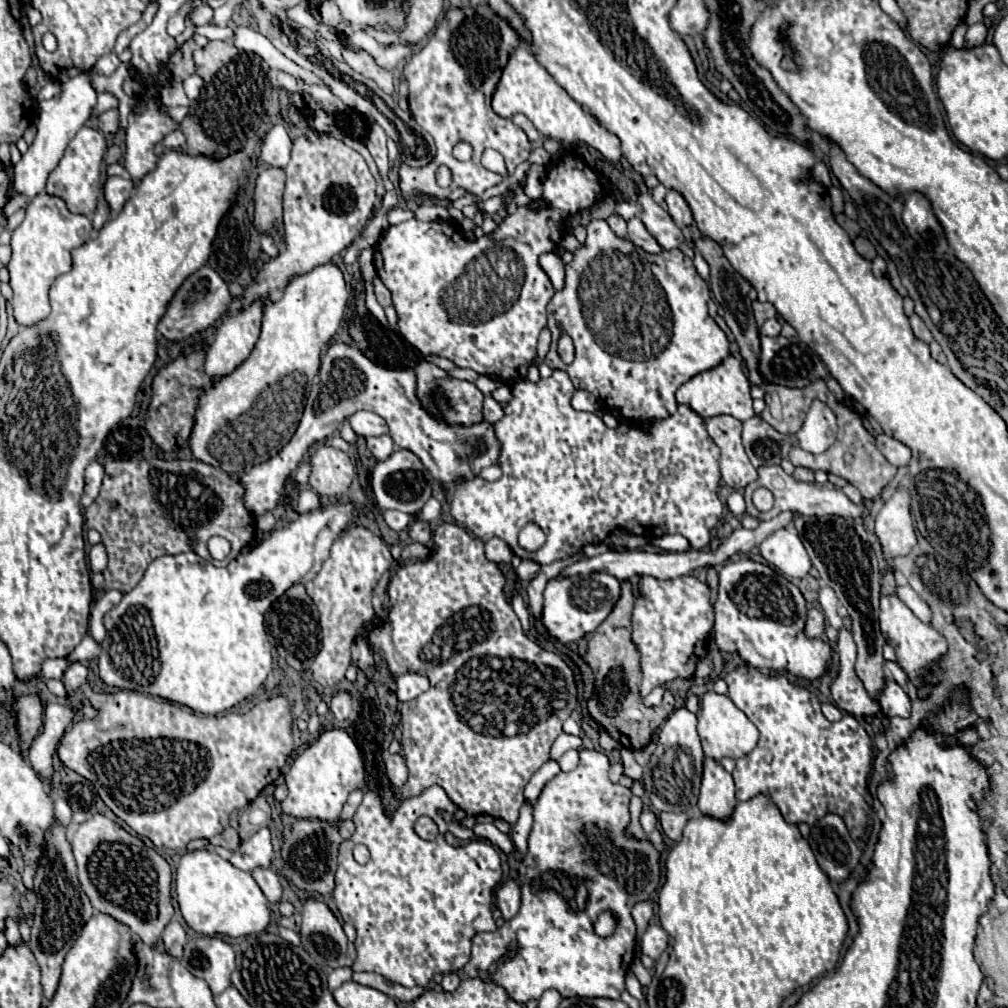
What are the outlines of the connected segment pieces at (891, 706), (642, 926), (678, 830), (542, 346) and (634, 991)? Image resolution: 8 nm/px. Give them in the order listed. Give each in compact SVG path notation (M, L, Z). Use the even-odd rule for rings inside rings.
M886 678L884 688L878 696L878 704L884 712L884 716L892 718L892 716L910 716L910 698L906 696L904 688L898 686L892 678Z
M642 900L642 902L634 904L632 918L634 918L636 928L638 928L638 940L642 938L642 934L644 934L644 930L646 930L652 916L654 916L654 912L652 912L652 902L650 900Z
M662 812L662 814L658 816L658 822L660 822L660 832L662 832L666 838L678 842L678 840L682 838L682 828L686 826L688 816L686 816L686 814Z
M544 328L544 330L540 332L540 338L538 338L538 358L536 358L536 364L540 364L540 362L544 360L548 348L550 348L550 342L552 342L552 338L550 338L550 330Z
M628 974L628 976L626 976L626 990L628 990L634 998L638 998L638 1000L644 998L644 994L642 994L642 984L636 980L634 974Z

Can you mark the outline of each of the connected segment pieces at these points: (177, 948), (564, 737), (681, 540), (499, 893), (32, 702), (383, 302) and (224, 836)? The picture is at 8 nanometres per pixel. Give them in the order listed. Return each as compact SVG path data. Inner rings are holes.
M170 922L166 926L166 930L162 932L162 942L164 942L164 952L174 956L174 958L182 958L182 952L184 952L184 946L188 942L188 936L186 936L186 930L178 924L178 922Z
M560 734L552 746L552 760L560 760L560 756L566 750L580 750L582 748L582 738L580 736L570 736L570 734Z
M674 534L674 536L660 536L656 540L652 540L652 546L664 550L664 552L682 552L682 550L688 550L688 540L680 534Z
M508 880L496 888L496 906L500 908L504 920L510 920L520 908L520 886Z
M38 696L18 698L18 726L22 748L28 750L42 726L42 702Z
M374 276L372 286L374 286L374 294L376 294L376 300L378 300L380 306L382 306L382 308L390 306L390 304L392 304L392 300L390 300L390 292L388 292L388 288L384 286L384 282L382 282L378 276Z
M226 828L222 834L214 836L210 840L214 846L222 846L222 848L228 848L228 850L236 850L240 846L240 838L238 838L238 832L234 828Z

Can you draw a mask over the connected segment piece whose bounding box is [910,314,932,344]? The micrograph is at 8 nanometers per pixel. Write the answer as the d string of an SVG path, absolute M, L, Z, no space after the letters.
M912 314L912 316L910 316L910 324L912 324L914 334L916 334L920 340L924 340L926 344L930 344L930 342L932 342L932 334L930 334L930 330L926 328L924 320L922 320L918 314Z

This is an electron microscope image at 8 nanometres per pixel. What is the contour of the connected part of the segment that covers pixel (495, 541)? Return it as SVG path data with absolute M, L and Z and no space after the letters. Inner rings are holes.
M492 538L492 540L488 540L486 544L484 544L484 556L490 560L490 562L496 562L496 564L500 564L500 562L510 562L512 560L512 550L508 548L508 544L504 544L500 538Z

